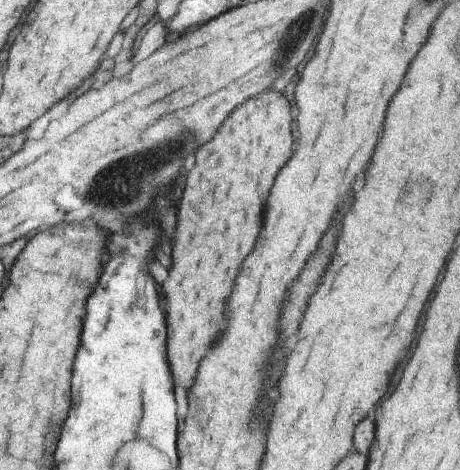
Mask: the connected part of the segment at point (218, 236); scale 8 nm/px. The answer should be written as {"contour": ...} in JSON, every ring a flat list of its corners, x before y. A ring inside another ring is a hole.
{"contour":[[263,92,255,96,255,100,249,100,247,104,241,104,235,112,231,112,231,116,227,116,209,144,203,144,203,148,195,152,195,160,191,170,187,172,187,184,177,208,177,222,171,244,171,266,167,272,167,280,161,284,163,298,167,302,167,364,171,368,169,372,173,386,181,386,183,390,189,390,193,386,199,360,209,352,211,342,219,334,225,302,231,294,237,270,245,256,253,250,253,244,257,240,267,192,277,172,291,156,293,140,289,134,289,112,291,110,285,98,275,92]]}

